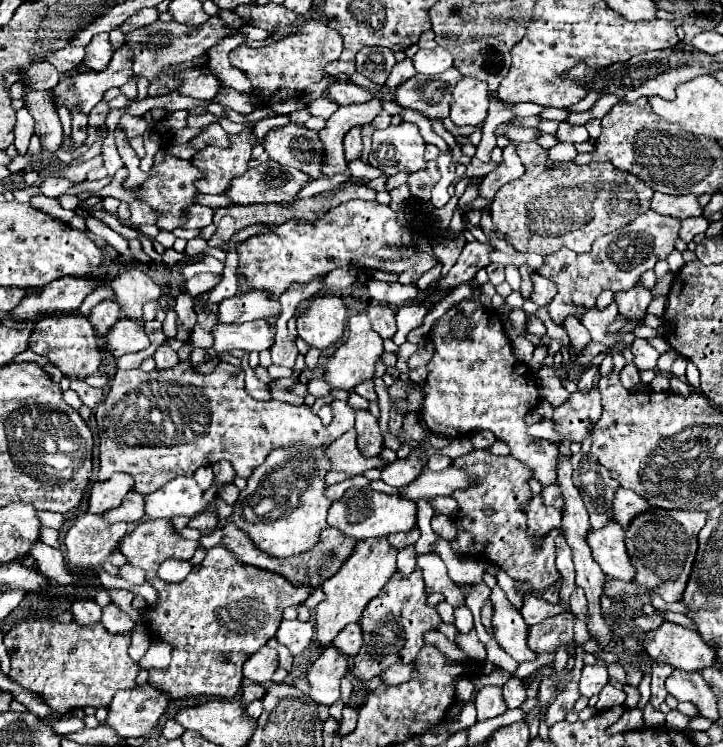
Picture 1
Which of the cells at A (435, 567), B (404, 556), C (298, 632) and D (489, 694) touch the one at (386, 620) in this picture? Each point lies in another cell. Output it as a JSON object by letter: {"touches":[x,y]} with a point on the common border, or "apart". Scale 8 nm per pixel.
{"A":{"touches":[423,582]},"B":{"touches":[408,576]},"C":"apart","D":"apart"}

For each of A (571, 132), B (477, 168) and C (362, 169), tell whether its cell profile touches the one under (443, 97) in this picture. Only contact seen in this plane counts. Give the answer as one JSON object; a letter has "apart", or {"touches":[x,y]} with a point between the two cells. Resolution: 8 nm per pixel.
{"A":"apart","B":"apart","C":"apart"}

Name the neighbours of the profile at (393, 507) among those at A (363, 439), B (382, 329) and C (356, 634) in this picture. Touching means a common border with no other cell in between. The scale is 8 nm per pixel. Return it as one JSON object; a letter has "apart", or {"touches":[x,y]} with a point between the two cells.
{"A":"apart","B":"apart","C":"apart"}

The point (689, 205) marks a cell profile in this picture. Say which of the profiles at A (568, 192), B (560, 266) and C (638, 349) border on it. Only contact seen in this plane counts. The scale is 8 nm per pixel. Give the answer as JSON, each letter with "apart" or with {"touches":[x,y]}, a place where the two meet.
{"A":{"touches":[650,200]},"B":{"touches":[664,215]},"C":"apart"}

